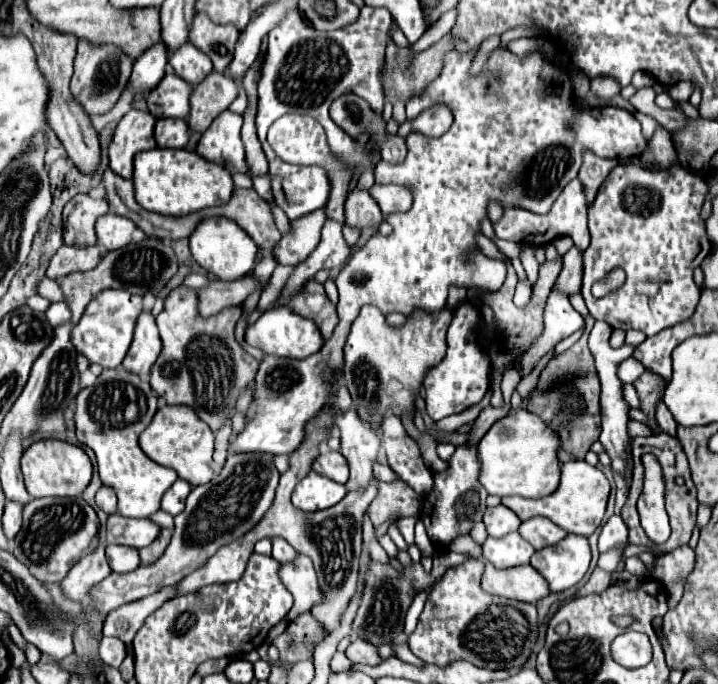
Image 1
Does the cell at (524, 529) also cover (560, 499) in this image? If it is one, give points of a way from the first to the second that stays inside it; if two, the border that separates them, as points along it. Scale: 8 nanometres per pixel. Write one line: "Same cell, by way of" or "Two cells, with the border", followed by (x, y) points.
Two cells, with the border (522, 521), (542, 516), (549, 518), (551, 522), (566, 530), (568, 534)

